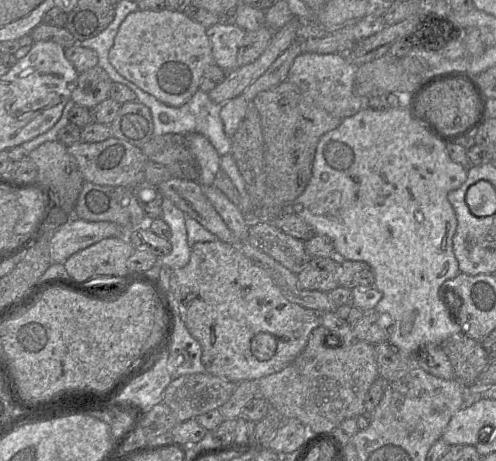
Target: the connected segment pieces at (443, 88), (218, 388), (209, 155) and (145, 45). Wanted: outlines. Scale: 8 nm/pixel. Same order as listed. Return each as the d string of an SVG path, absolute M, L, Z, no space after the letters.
M448 79L427 88L417 101L417 111L447 137L455 138L466 134L480 118L480 101L469 82Z
M208 372L183 375L169 383L162 403L175 413L179 423L185 422L225 404L236 385Z
M200 133L185 135L192 153L200 166L198 182L201 185L213 185L220 168L220 154L206 136Z
M168 8L159 11L138 9L127 15L119 26L108 59L120 75L172 107L179 107L188 102L199 89L205 68L215 64L206 28L190 19L184 12Z

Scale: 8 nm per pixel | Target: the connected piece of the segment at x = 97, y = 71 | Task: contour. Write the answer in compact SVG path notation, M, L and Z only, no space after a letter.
M99 65L78 73L76 86L71 93L74 104L93 108L103 100L109 98L113 81Z

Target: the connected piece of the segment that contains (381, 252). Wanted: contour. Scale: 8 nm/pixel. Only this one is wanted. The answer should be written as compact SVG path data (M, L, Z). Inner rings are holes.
M405 105L386 110L376 110L367 106L355 115L342 119L337 128L325 133L320 138L313 161L311 179L302 194L289 205L289 210L311 225L316 234L330 237L333 240L335 251L346 260L362 261L373 269L375 287L382 295L375 310L390 315L392 325L389 328L388 342L404 354L413 355L426 344L440 345L448 337L461 331L455 317L446 306L445 295L449 294L450 297L450 294L454 294L454 292L448 290L448 288L443 290L443 284L460 273L458 261L453 251L453 237L457 229L457 218L448 200L448 194L459 188L466 179L467 169L450 158L445 143L434 137L411 118Z

